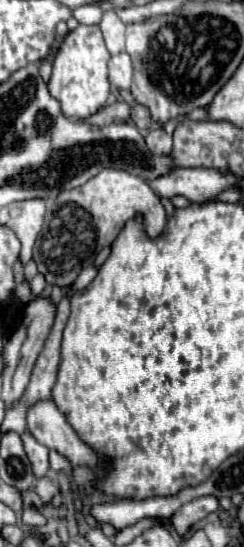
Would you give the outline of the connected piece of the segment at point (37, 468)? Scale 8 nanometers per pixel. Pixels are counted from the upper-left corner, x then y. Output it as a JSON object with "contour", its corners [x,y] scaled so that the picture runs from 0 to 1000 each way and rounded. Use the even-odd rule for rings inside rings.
{"contour":[[[94,797],[94,812],[102,812],[102,826],[119,834],[119,845],[135,852],[135,867],[143,874],[176,874],[201,863],[201,823],[160,812],[152,804],[135,804],[135,797]]]}

